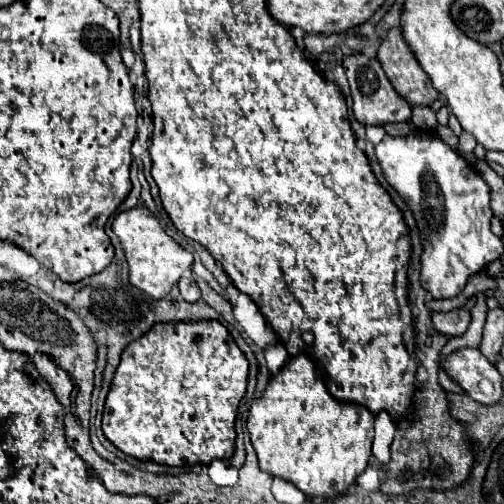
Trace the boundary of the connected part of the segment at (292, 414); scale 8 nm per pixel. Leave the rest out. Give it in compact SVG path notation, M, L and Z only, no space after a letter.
M306 355L290 359L278 375L274 375L260 399L250 407L248 415L250 441L256 449L260 469L272 477L294 483L306 497L338 497L356 483L356 477L368 467L372 457L372 439L374 439L374 415L354 403L338 403L326 389L314 361Z

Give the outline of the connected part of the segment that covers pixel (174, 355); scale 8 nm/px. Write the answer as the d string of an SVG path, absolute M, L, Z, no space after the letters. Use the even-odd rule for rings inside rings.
M202 319L202 321L192 321L192 323L182 323L182 321L180 323L158 323L156 327L144 333L140 339L132 341L122 351L120 365L112 379L112 385L106 397L106 405L104 405L104 413L102 413L102 431L114 447L118 447L122 453L132 455L140 461L154 461L154 463L162 463L170 467L192 467L192 465L210 465L214 459L230 459L234 455L236 411L238 411L240 399L246 393L246 383L248 383L248 361L244 353L240 351L240 347L236 345L236 341L232 339L232 335L228 333L228 329L220 321Z

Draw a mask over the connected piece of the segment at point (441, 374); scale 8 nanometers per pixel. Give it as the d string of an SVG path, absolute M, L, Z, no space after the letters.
M439 368L438 370L438 380L445 391L452 393L464 393L463 389L456 384L456 382L453 381L442 368Z

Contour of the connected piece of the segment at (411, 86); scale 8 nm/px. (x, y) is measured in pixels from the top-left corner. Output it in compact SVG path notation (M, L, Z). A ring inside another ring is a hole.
M390 29L378 47L378 61L384 67L396 93L412 105L430 105L438 99L438 91L432 87L428 75L422 75L422 67L402 39L400 29Z

